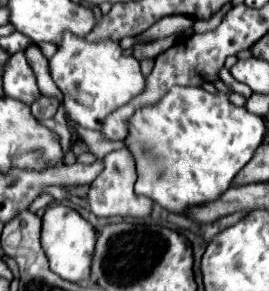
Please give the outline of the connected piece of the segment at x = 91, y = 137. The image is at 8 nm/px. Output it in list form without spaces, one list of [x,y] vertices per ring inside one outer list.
[[[74,123],[74,127],[76,127],[78,135],[88,143],[90,153],[92,153],[92,155],[96,155],[98,159],[106,157],[108,153],[112,153],[112,151],[116,151],[116,149],[126,147],[126,145],[124,145],[124,141],[110,141],[110,139],[106,139],[100,131],[82,131],[82,129],[80,129],[80,125],[76,125],[76,123]]]

